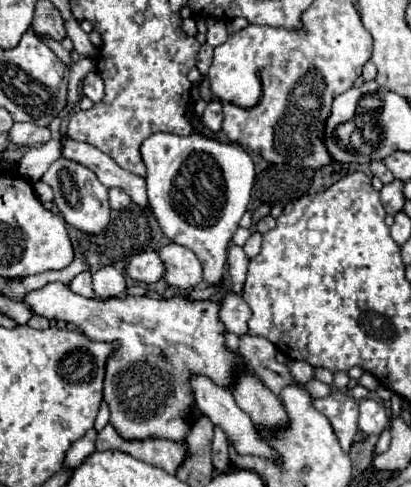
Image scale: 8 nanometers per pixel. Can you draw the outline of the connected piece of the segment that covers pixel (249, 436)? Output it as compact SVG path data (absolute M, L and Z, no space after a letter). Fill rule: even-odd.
M193 376L191 378L191 386L193 386L193 392L195 392L195 404L197 408L201 410L203 416L207 416L213 426L221 428L227 436L227 440L233 444L235 452L237 454L251 454L251 456L261 456L265 460L271 460L271 462L279 462L279 454L275 452L275 448L271 448L257 432L257 428L253 428L253 422L249 420L249 416L245 416L245 412L237 406L233 394L217 384L213 384L209 378L205 376Z

